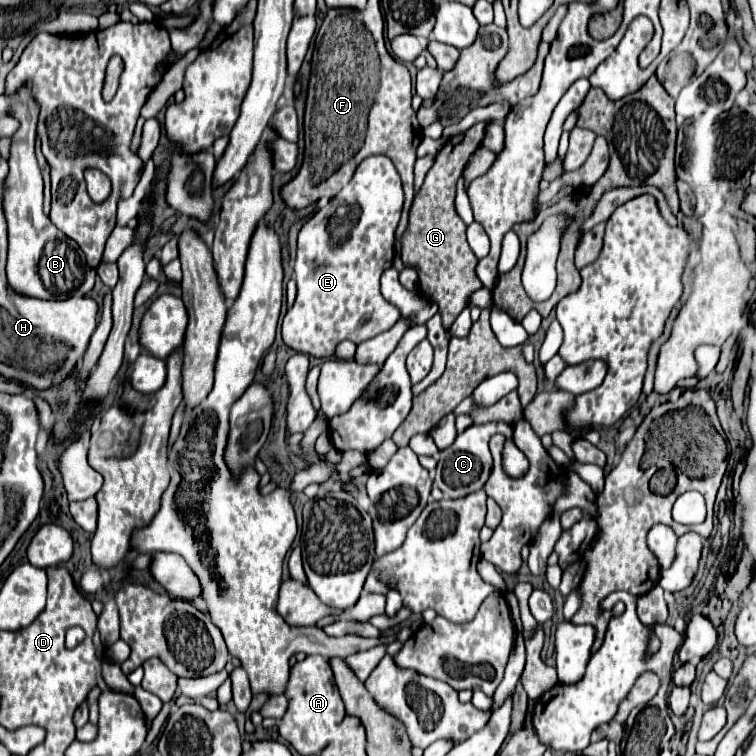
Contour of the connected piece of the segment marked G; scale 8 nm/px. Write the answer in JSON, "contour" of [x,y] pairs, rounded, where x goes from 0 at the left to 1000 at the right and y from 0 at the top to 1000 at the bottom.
{"contour":[[[647,160],[631,163],[615,176],[610,176],[604,184],[599,181],[586,192],[586,197],[575,208],[573,221],[565,226],[554,255],[546,263],[541,279],[541,298],[530,313],[533,348],[552,358],[554,385],[567,398],[578,401],[589,435],[594,435],[597,427],[604,422],[604,417],[615,406],[620,406],[623,390],[639,380],[634,366],[628,364],[634,343],[626,337],[615,316],[618,300],[610,292],[610,287],[602,282],[602,242],[610,234],[620,208],[639,189],[644,165]]]}

